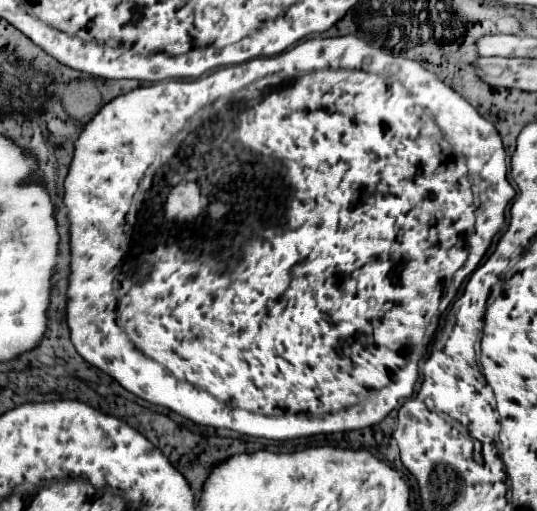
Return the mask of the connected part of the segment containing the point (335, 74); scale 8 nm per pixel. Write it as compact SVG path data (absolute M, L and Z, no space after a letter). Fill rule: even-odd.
M346 35L346 37L332 37L332 39L322 39L322 37L314 37L314 39L306 39L306 41L302 41L302 43L300 43L300 45L296 45L296 47L292 47L292 49L290 49L290 51L284 51L284 53L280 53L280 54L278 54L278 55L273 55L273 56L264 56L264 57L258 57L258 59L250 59L250 60L248 60L248 61L246 61L246 62L244 62L244 63L240 63L240 64L234 64L234 65L229 65L229 66L226 66L226 67L223 67L223 68L220 68L220 69L218 69L218 71L214 71L214 72L213 72L213 73L210 73L210 75L208 75L208 73L204 73L204 75L200 75L200 77L197 77L197 78L196 78L196 79L165 79L165 80L162 80L162 81L157 81L157 82L153 82L153 83L150 83L150 82L144 82L144 81L138 81L138 80L129 80L129 79L122 79L122 80L128 80L128 82L130 82L130 92L128 92L128 93L124 93L124 95L118 95L118 97L116 97L116 99L112 99L112 101L110 101L110 103L106 103L106 105L104 105L104 107L102 107L102 109L100 109L100 111L98 111L98 113L96 113L96 115L94 115L94 117L92 117L92 119L90 119L90 121L88 121L88 123L86 123L86 125L84 125L84 127L82 127L82 131L80 131L80 137L78 137L78 139L76 139L76 143L74 143L74 157L72 157L72 163L70 163L70 169L68 169L68 175L66 175L66 179L64 179L64 207L66 207L66 209L68 209L68 221L70 221L70 275L68 275L68 291L66 291L66 301L68 301L68 303L66 303L66 323L68 323L68 329L70 329L70 341L72 341L72 345L74 345L74 347L76 347L76 351L78 351L78 353L80 353L80 355L82 355L82 357L86 357L86 361L88 361L88 363L90 363L90 365L94 365L94 367L98 367L98 369L100 369L100 371L104 371L104 373L108 373L108 375L110 375L110 377L112 377L112 379L116 379L116 381L118 381L118 383L120 383L120 385L122 385L122 387L124 387L124 389L128 389L128 391L132 391L132 393L134 393L134 395L138 395L138 397L142 397L142 399L146 399L146 401L150 401L150 403L154 403L154 405L162 405L162 407L168 407L168 409L172 409L172 411L176 411L176 413L178 413L178 415L182 415L182 417L186 417L186 419L190 419L190 421L194 421L194 423L198 423L198 425L206 425L206 427L224 427L224 429L232 429L232 431L238 431L238 433L244 433L244 435L252 435L252 437L266 437L266 439L296 439L296 438L299 438L299 437L310 437L310 435L320 435L320 433L338 433L338 431L354 431L354 429L364 429L364 427L370 427L370 425L376 425L376 423L380 423L380 421L382 421L382 419L384 419L384 417L386 417L386 415L388 415L388 413L390 413L390 411L392 411L392 409L396 409L396 407L398 407L398 401L400 401L400 399L408 399L408 397L412 397L412 393L414 393L414 385L416 385L416 381L418 381L418 361L420 361L420 359L422 359L422 355L424 355L424 351L426 351L426 343L428 343L428 339L430 339L430 329L432 329L432 327L430 327L430 325L432 325L432 321L434 321L434 317L432 317L432 315L434 315L434 313L436 313L436 311L438 311L438 305L440 305L440 297L442 297L442 295L444 295L444 293L446 293L446 283L448 283L448 287L450 287L450 281L452 281L452 287L450 287L450 291L448 291L448 297L446 297L446 299L448 299L448 303L450 303L450 301L452 301L452 299L454 299L454 297L456 297L456 291L458 291L458 287L460 287L460 283L462 283L462 281L464 281L464 279L466 279L466 277L468 277L468 275L470 275L470 273L472 273L472 271L474 271L474 269L476 269L476 267L478 267L478 265L480 265L480 263L478 263L478 261L482 261L482 257L484 257L484 255L486 255L486 251L488 251L488 247L490 247L490 243L492 243L492 239L494 239L494 235L496 235L496 233L498 233L498 231L500 231L500 227L502 227L502 223L504 223L504 211L506 211L506 207L508 207L508 203L510 203L510 201L512 201L512 197L514 197L514 195L516 195L516 191L514 191L514 187L512 187L512 185L510 185L510 181L508 181L508 177L506 177L506 153L504 153L504 145L502 145L502 139L500 139L500 133L498 133L498 131L496 131L496 127L494 127L494 125L492 125L492 123L490 123L490 121L486 121L486 119L484 119L484 117L482 117L482 115L480 115L480 113L478 113L478 111L476 111L476 109L474 109L474 107L472 107L472 105L470 105L470 103L468 103L468 101L466 101L466 99L464 99L464 97L460 97L460 95L458 95L458 93L456 93L456 91L454 91L454 89L450 89L450 87L448 87L448 85L446 85L446 83L442 83L442 81L440 81L440 79L438 79L438 77L436 77L436 75L434 75L434 73L430 73L430 71L426 71L426 69L424 69L424 67L422 67L422 65L420 65L420 63L416 63L416 61L410 61L410 59L402 59L402 57L394 57L394 55L388 55L388 53L384 53L384 51L380 51L380 49L374 49L374 47L370 47L370 45L368 45L368 43L366 43L366 41L362 41L362 39L358 39L358 37L352 37L352 35ZM240 133L242 133L242 149L246 149L246 153L248 153L248 161L246 161L246 157L244 157L244 155L246 155L246 153L222 153L222 145L224 145L224 143L230 143L230 147L236 147L236 145L234 145L234 143L236 143L236 141L238 141L238 135L240 135ZM206 155L214 155L214 161L210 161L210 165L206 165ZM250 155L254 155L254 185L250 185ZM202 165L206 165L206 177L202 177L202 181L200 181L200 185L202 185L202 187L200 187L200 185L198 185L198 183L196 183L196 181L194 181L194 177L198 177L198 169L202 169ZM190 217L196 217L196 219L194 219L194 221L192 221L192 223L190 223L190 225L188 225L188 227L186 227L186 233L188 233L188 237L178 237L178 229L182 229L182 221L184 221L184 219L190 219ZM125 259L126 259L126 267L124 267L124 269L126 269L126 273L130 273L130 269L132 269L132 273L134 273L134 265L140 265L140 267L142 267L142 284L138 284L138 285L137 285L137 288L129 288L129 289L128 289L128 290L129 290L129 291L128 291L128 292L127 292L127 294L126 294L126 295L120 295L120 293L122 293L122 287L120 287L120 291L118 291L118 295L116 295L116 289L114 289L114 288L112 288L112 283L114 283L114 277L116 277L116 275L118 275L118 265L121 265L121 264L122 264L122 263L123 263L123 262L124 262L124 261L125 261ZM258 349L262 349L262 357L268 357L268 355L270 355L270 353L272 353L272 355L274 355L274 359L278 359L278 361L270 361L270 357L268 357L268 359L262 359L262 361L260 361L260 359L258 359Z

